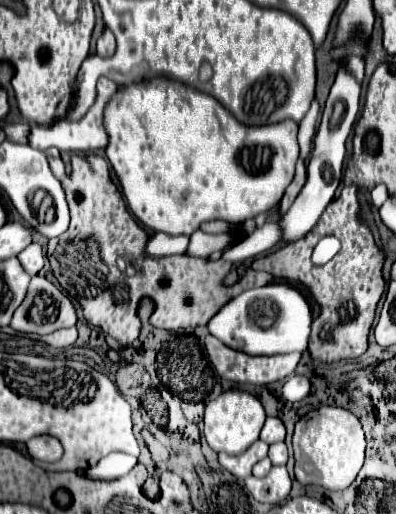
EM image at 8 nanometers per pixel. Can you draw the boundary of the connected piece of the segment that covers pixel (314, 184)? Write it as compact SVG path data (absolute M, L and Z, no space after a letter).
M338 70L336 80L332 84L330 96L326 100L324 112L322 112L322 122L318 126L316 138L314 138L314 150L308 158L308 180L302 188L302 192L296 196L294 204L286 214L280 214L280 232L282 232L282 242L292 244L302 240L320 220L322 212L326 206L332 202L334 192L340 184L342 178L342 162L344 162L344 144L346 138L350 136L352 124L358 114L358 102L360 102L360 84L354 80L354 76L346 70Z

